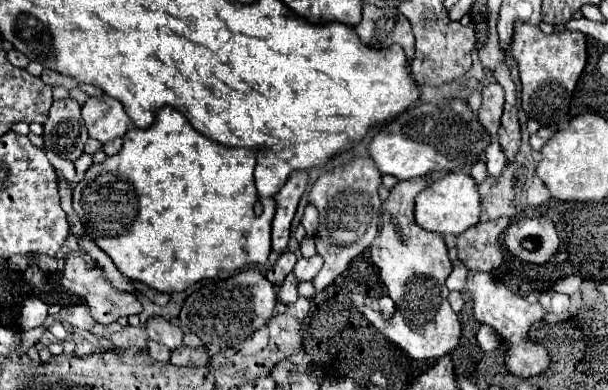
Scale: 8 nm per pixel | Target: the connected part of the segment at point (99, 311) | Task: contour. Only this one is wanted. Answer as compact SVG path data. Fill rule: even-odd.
M70 251L66 255L64 269L60 273L60 285L68 293L82 297L86 301L88 309L90 309L90 315L102 325L110 325L110 323L118 321L120 317L128 317L128 315L134 315L134 313L142 311L142 303L138 301L136 295L130 295L128 291L118 291L116 287L110 287L110 283L106 283L104 275L102 275L102 269L94 267L94 265L88 265L78 251Z

